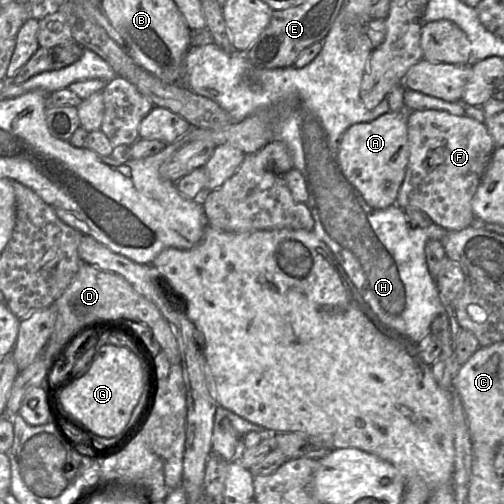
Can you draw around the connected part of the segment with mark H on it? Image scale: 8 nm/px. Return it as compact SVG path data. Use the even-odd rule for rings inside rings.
M360 23L349 26L347 43L336 42L329 45L323 41L320 53L303 68L258 68L250 63L246 52L234 49L231 53L226 53L212 41L189 48L185 58L184 87L216 102L230 114L234 122L241 122L255 111L274 104L292 105L293 111L279 122L273 140L283 141L287 145L293 157L294 168L302 173L306 181L308 200L305 204L314 219L313 232L332 250L377 318L419 343L430 332L433 320L444 306L428 268L425 245L429 240L441 241L448 231L435 224L427 228L413 226L397 204L385 209L370 207L347 179L339 161L340 140L350 126L373 121L390 111L388 98L372 110L368 110L360 98L360 86L372 50L364 25Z

